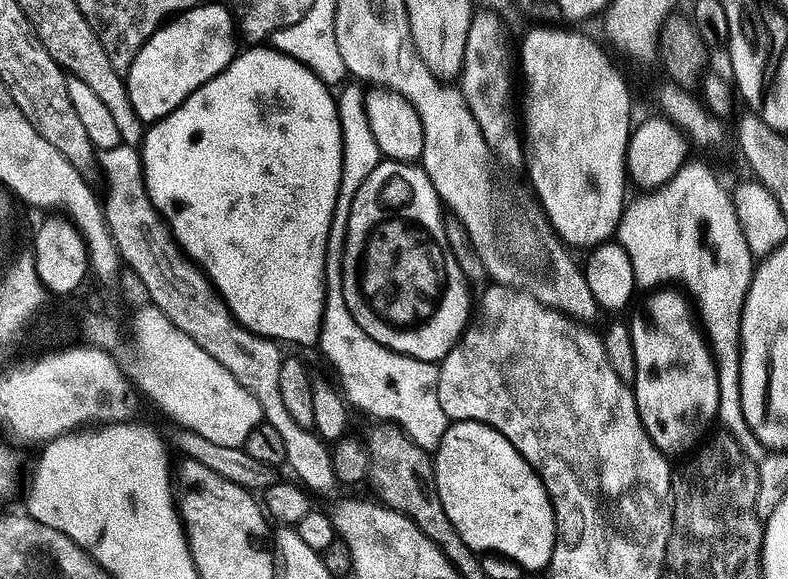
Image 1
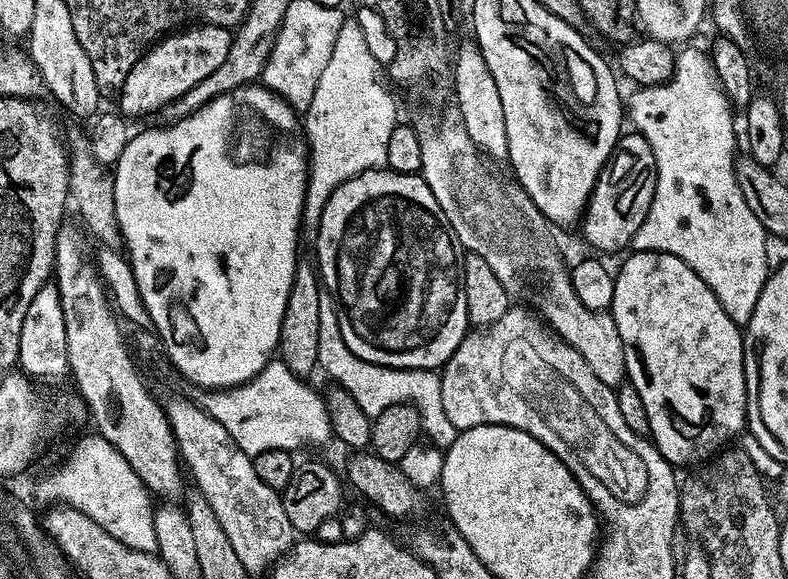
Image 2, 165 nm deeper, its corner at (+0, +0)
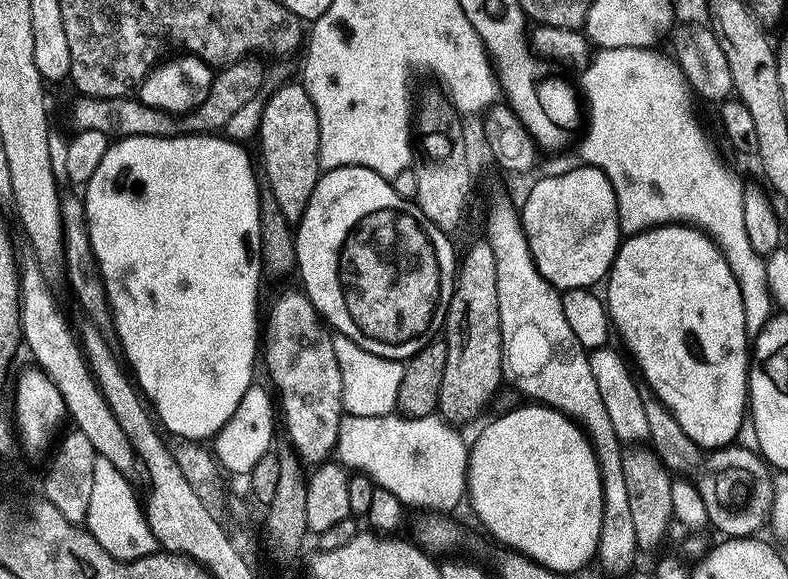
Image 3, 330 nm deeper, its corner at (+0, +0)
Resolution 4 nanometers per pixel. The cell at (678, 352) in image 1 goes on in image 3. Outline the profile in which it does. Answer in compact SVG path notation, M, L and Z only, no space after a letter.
M670 224L667 226L661 226L659 228L652 228L649 232L640 232L636 236L629 236L623 241L623 244L620 246L620 251L617 254L616 261L612 266L611 275L607 277L606 285L608 284L608 296L606 295L606 303L608 305L608 314L611 320L611 323L614 325L615 331L616 328L620 331L620 336L624 339L624 344L626 347L632 351L632 356L636 359L635 367L638 369L640 367L640 372L644 375L643 383L649 388L652 388L654 395L656 395L659 400L662 401L668 407L670 414L677 419L677 422L682 426L682 430L685 431L685 434L691 438L697 446L703 450L715 450L721 448L727 448L729 446L735 445L739 438L739 427L742 426L742 422L745 416L749 415L750 412L750 397L748 394L748 373L750 371L750 337L748 331L746 330L746 306L742 302L742 288L740 287L739 282L736 280L736 276L732 273L732 267L728 265L728 259L724 257L724 252L716 245L715 240L708 235L707 232L701 232L699 228L693 228L691 226L685 226L682 224Z

